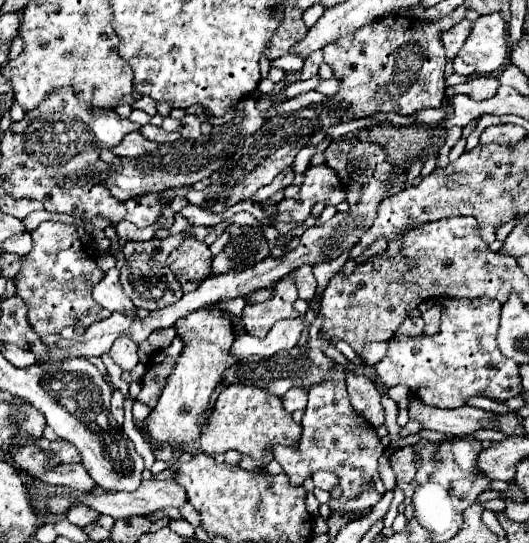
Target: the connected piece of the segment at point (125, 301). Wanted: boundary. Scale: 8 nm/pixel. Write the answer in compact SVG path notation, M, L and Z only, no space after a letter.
M110 268L104 278L94 286L94 292L92 292L94 300L104 306L106 310L114 312L114 310L120 310L128 316L134 316L134 304L132 300L124 294L122 286L120 286L120 270L118 268Z

